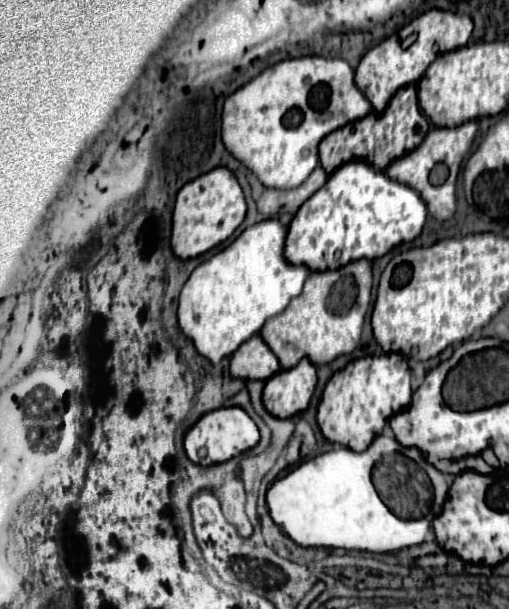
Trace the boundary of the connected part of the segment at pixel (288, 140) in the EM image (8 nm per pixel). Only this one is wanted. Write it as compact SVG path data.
M317 55L285 59L225 99L221 137L225 149L249 167L265 187L295 189L319 165L319 141L369 111L371 103L355 85L347 61Z

